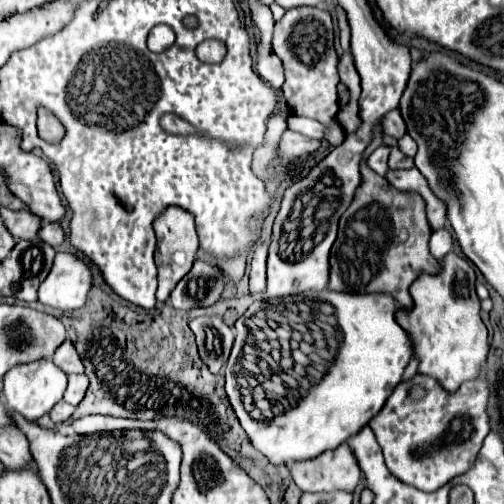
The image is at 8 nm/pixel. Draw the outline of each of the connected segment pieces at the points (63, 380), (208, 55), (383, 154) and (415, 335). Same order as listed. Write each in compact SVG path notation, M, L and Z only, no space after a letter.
M34 360L32 364L18 364L4 376L4 398L8 410L14 410L22 414L26 420L34 422L40 416L48 414L58 400L62 400L62 394L66 390L68 376L52 364L52 360Z
M204 40L196 48L196 56L202 62L210 62L210 64L220 62L220 58L224 58L224 46L220 40Z
M382 144L382 146L378 146L378 148L372 152L372 156L368 158L368 166L370 166L374 172L378 172L380 176L384 176L386 170L388 170L388 156L390 156L390 148Z
M450 252L442 262L440 274L422 274L410 286L414 308L408 312L400 308L396 312L396 322L412 340L412 352L418 358L418 374L434 378L450 394L456 392L462 382L480 376L488 358L488 330L480 318L480 300L474 282L476 274L472 266Z

